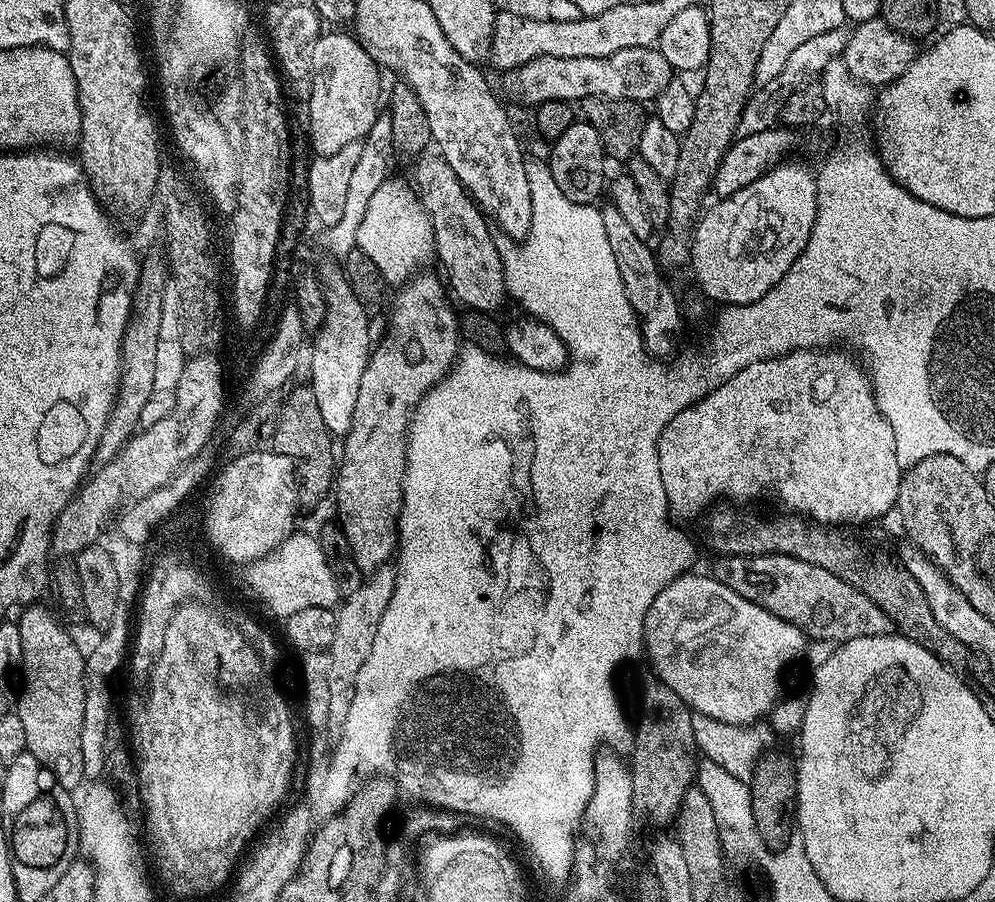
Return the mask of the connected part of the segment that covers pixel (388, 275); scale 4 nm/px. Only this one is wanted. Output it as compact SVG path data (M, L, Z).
M395 179L384 181L368 200L366 215L362 218L362 226L356 231L356 247L378 266L385 281L392 282L396 276L396 268L416 268L434 256L434 237L432 222L428 219L419 199L415 195L404 196L400 200L400 208L396 208Z

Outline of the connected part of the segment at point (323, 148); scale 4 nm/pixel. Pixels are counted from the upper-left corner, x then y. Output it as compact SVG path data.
M344 30L328 31L317 38L313 52L309 138L311 151L316 156L336 154L338 150L342 150L342 146L355 140L363 140L381 111L382 72L371 52L355 35L347 36Z

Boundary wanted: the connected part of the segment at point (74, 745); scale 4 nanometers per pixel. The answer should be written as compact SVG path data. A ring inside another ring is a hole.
M36 602L31 606L25 607L21 616L18 616L18 631L22 633L22 650L24 651L24 667L22 669L22 681L24 685L20 688L20 701L15 701L14 711L22 718L22 726L26 729L26 750L30 754L34 754L34 758L38 758L38 762L42 762L42 766L46 766L54 774L54 778L62 785L63 788L76 790L85 783L84 767L82 766L82 710L84 709L84 665L86 663L85 653L80 653L78 645L72 641L72 636L66 629L60 625L60 620L48 608L43 608L43 603Z

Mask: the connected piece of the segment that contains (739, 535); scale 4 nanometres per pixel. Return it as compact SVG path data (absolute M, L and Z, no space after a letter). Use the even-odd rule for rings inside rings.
M720 502L708 509L703 517L704 536L710 547L720 556L793 556L802 562L822 566L830 570L842 582L850 582L870 602L874 602L892 619L893 629L907 640L918 642L930 650L953 670L967 665L969 649L965 648L954 634L949 634L934 618L930 602L918 582L906 570L903 563L892 553L892 544L880 526L841 526L820 524L800 514L784 514L767 520L756 512L747 512L747 507L736 502Z

